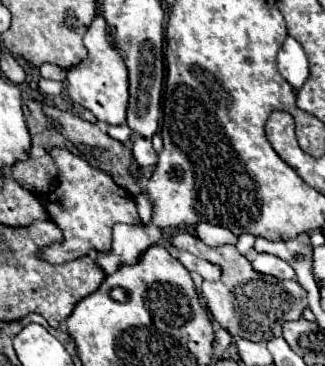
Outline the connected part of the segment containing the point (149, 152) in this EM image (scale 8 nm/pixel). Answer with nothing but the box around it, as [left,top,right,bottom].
[132,137,158,167]

